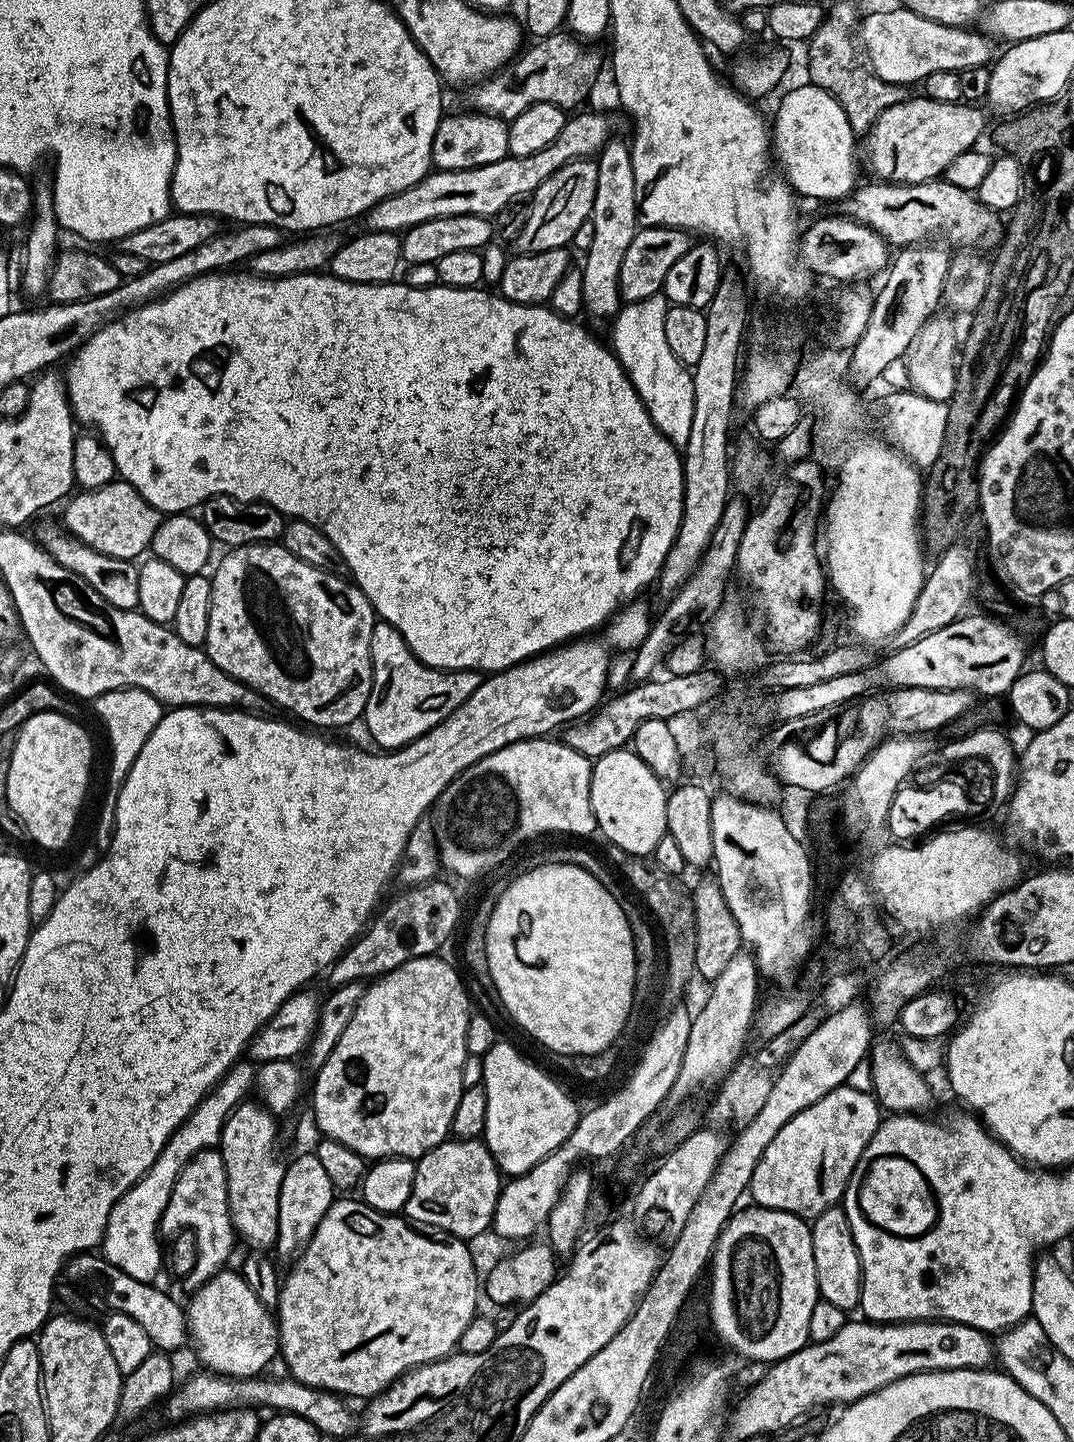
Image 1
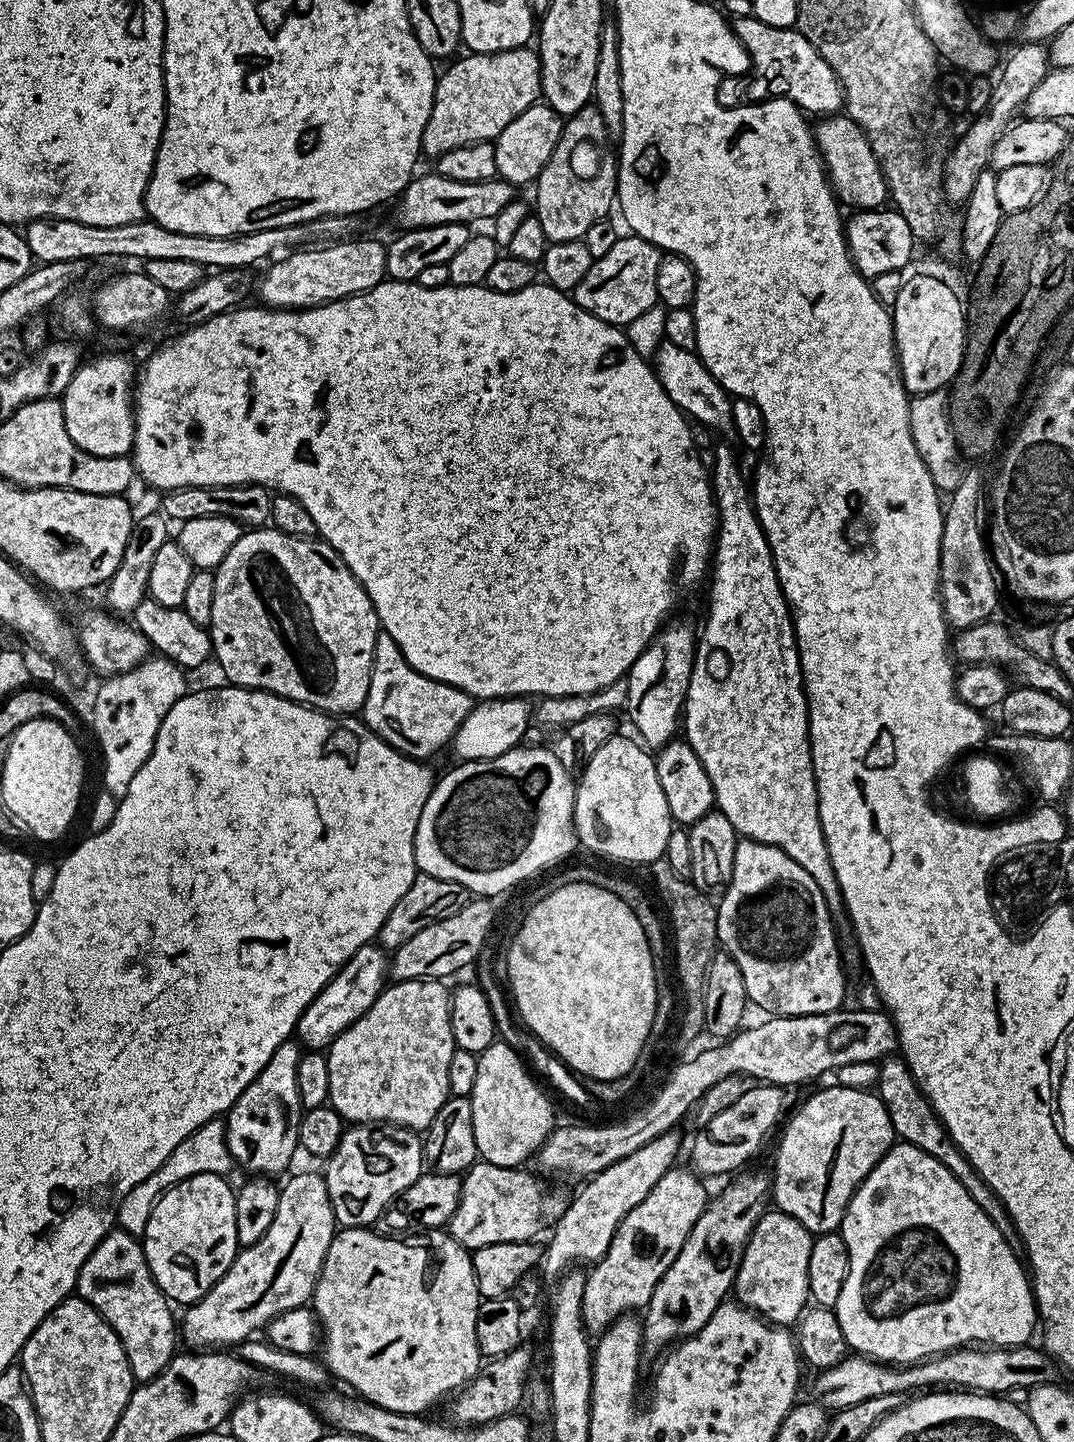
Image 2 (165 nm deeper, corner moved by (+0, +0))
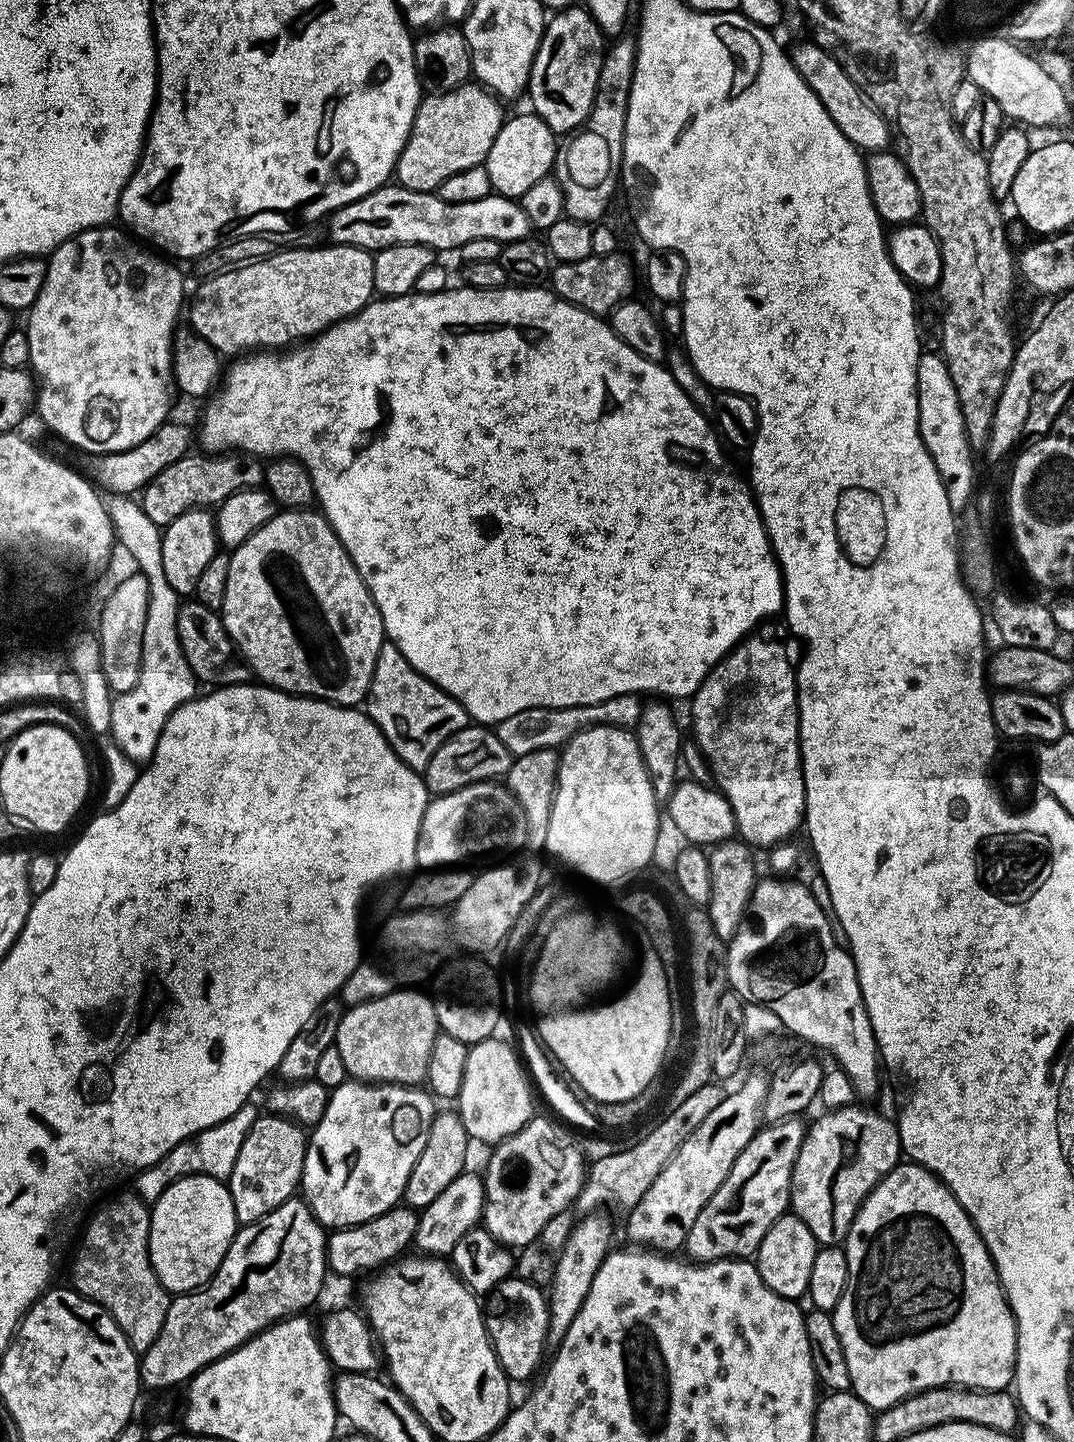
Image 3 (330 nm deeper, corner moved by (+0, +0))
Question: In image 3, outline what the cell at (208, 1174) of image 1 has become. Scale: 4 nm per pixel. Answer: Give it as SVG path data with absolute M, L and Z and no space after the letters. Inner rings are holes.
M183 1176L164 1191L150 1211L148 1253L160 1285L172 1294L203 1288L218 1270L238 1231L229 1185L209 1176Z

